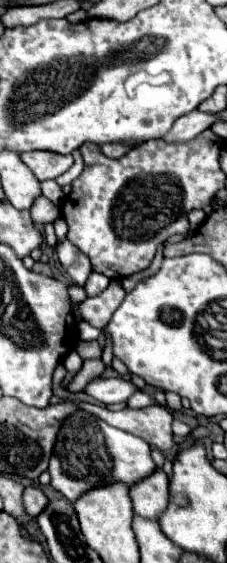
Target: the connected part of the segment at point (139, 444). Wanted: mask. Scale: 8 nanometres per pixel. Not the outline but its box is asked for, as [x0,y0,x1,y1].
[48,410,156,502]

